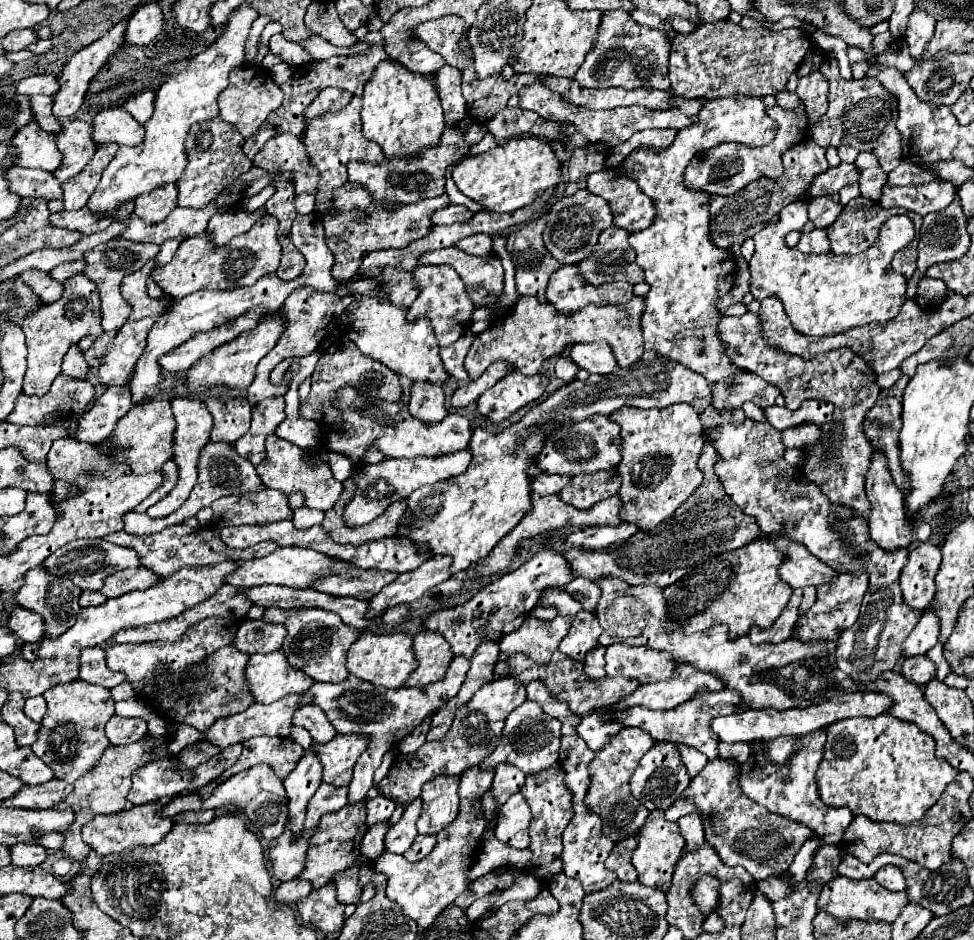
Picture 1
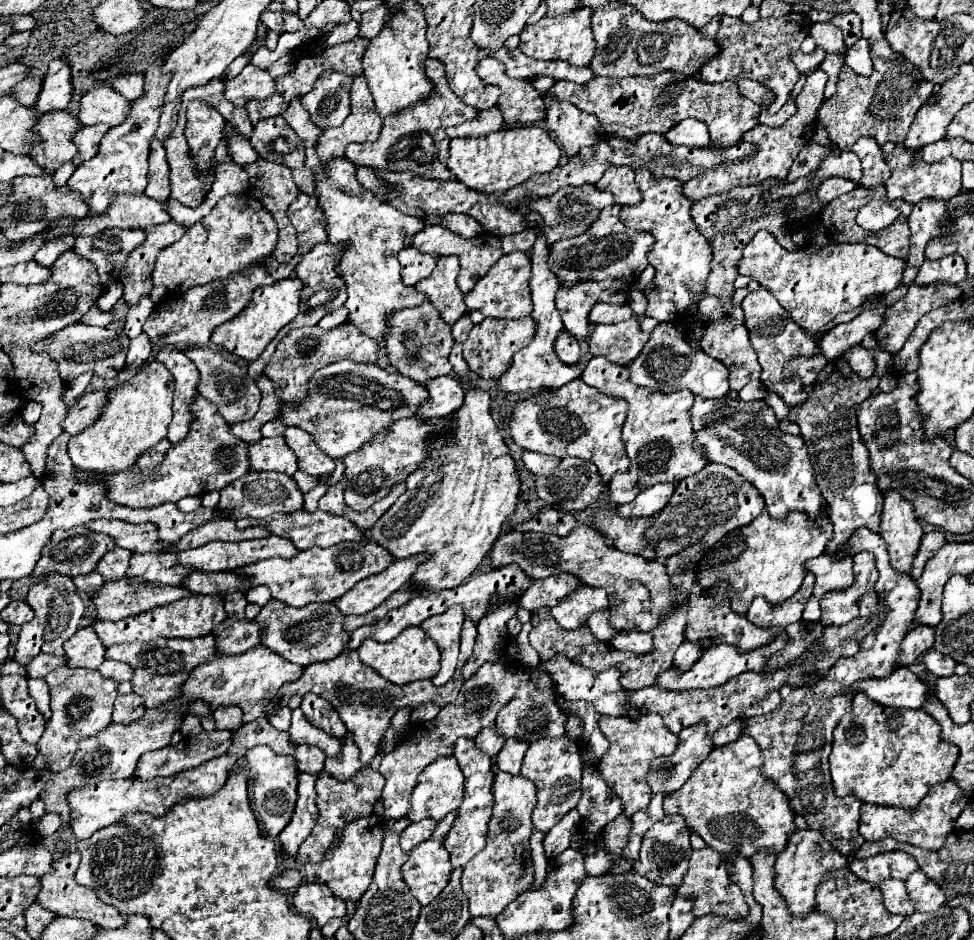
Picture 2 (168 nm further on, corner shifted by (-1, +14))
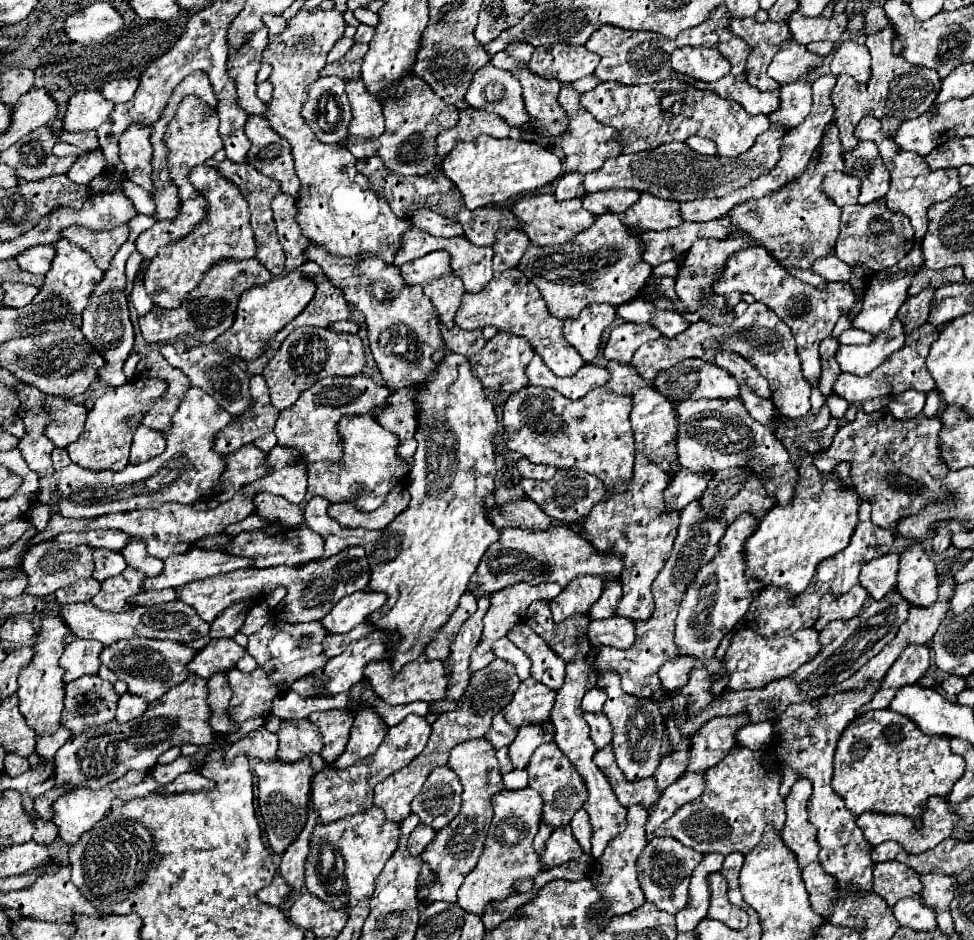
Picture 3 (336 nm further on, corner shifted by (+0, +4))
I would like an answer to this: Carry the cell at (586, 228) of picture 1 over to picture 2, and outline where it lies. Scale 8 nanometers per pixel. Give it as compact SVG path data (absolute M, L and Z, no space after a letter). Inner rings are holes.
M594 184L578 186L578 188L562 188L554 196L528 200L530 212L536 212L542 216L538 232L544 234L548 244L552 244L560 238L570 238L570 236L578 236L578 234L586 232L586 228L590 228L590 224L598 218L600 210L608 204L614 204L614 196L610 196L610 192L598 192Z

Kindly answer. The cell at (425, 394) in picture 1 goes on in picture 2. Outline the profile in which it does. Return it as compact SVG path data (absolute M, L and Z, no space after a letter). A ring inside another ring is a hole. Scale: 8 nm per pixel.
M424 302L416 308L404 308L404 310L392 312L388 318L386 318L388 334L384 338L388 362L392 366L396 366L396 370L402 376L408 376L414 382L424 386L424 382L428 378L452 374L452 366L448 362L448 356L454 346L454 338L450 336L450 326L438 316L438 310L430 302Z

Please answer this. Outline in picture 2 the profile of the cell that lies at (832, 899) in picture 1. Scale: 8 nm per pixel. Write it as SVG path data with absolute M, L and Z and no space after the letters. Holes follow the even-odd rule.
M884 880L882 884L878 884L878 888L882 890L884 896L884 906L892 912L892 914L900 914L900 916L912 916L916 912L914 902L910 900L906 886L902 880Z

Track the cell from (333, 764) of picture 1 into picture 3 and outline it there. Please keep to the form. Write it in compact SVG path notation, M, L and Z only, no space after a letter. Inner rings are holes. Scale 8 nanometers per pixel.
M307 718L283 722L281 730L277 732L277 738L279 738L277 756L283 762L297 762L301 756L309 752L323 750L321 734L317 726L313 726Z

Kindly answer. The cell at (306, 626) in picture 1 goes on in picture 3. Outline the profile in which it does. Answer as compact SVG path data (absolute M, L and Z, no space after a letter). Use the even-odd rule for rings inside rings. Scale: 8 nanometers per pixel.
M271 618L265 628L253 632L249 636L247 652L257 660L257 664L269 674L269 678L275 684L281 684L283 688L289 688L289 684L305 674L313 674L315 670L321 670L329 658L325 658L323 652L323 640L329 632L321 622L307 622L307 624L287 624L279 618Z

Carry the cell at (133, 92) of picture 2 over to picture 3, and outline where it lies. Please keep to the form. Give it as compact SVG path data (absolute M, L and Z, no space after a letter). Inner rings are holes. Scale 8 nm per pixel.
M125 78L125 80L113 80L103 86L103 96L115 104L129 102L137 90L137 78Z

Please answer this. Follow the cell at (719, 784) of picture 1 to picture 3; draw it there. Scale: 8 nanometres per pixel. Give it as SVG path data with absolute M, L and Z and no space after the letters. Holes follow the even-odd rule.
M733 746L733 750L729 750L729 754L717 766L713 766L711 770L705 772L705 790L703 790L701 798L681 806L669 820L665 820L657 828L655 834L657 836L671 836L701 854L711 854L711 852L723 854L723 856L731 854L731 852L747 854L749 850L753 850L753 846L757 846L757 842L761 842L763 830L767 826L771 826L779 834L781 834L781 826L785 826L785 802L779 796L781 776L773 765L775 765L773 752L765 754L761 750Z

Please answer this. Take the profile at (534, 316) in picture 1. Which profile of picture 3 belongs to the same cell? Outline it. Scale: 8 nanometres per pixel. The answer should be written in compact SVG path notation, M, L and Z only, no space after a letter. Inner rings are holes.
M497 332L491 340L485 342L485 346L469 358L473 374L481 380L485 388L491 390L505 390L505 392L517 392L527 386L525 366L529 364L529 358L533 358L533 348L529 342L521 336L511 336L507 332Z

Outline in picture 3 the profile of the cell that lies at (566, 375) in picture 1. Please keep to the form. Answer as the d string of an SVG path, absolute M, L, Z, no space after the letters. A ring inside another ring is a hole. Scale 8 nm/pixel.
M517 268L495 272L493 278L489 280L489 286L485 286L485 290L477 294L465 294L455 314L455 324L465 330L495 326L497 330L525 336L533 346L533 350L543 358L543 362L549 366L549 370L555 376L573 376L583 366L581 356L573 346L569 346L569 342L563 336L563 330L561 330L563 320L549 314L539 290Z

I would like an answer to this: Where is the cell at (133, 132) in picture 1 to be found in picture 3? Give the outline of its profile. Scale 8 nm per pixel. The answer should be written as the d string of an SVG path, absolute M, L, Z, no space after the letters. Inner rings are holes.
M97 90L77 92L69 100L63 128L67 132L97 130L97 126L101 126L105 122L105 118L109 118L113 106L115 104L105 100L103 94Z

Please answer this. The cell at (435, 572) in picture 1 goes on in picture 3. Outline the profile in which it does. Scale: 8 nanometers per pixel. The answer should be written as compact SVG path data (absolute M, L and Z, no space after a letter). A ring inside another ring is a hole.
M371 590L353 592L351 596L345 596L343 600L339 600L333 606L333 610L321 620L321 624L325 624L325 628L333 634L335 632L345 634L353 630L357 624L365 622L369 614L373 614L385 604L385 600L387 600L387 594L383 592L371 592Z

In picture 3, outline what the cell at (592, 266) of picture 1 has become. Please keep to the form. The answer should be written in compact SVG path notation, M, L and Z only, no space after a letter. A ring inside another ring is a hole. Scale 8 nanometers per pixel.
M607 212L595 218L593 226L577 234L563 246L535 246L531 244L517 268L537 286L549 312L561 320L577 318L579 312L593 302L625 304L639 296L651 266L643 260L643 246L639 236L631 234L619 220L619 214Z

